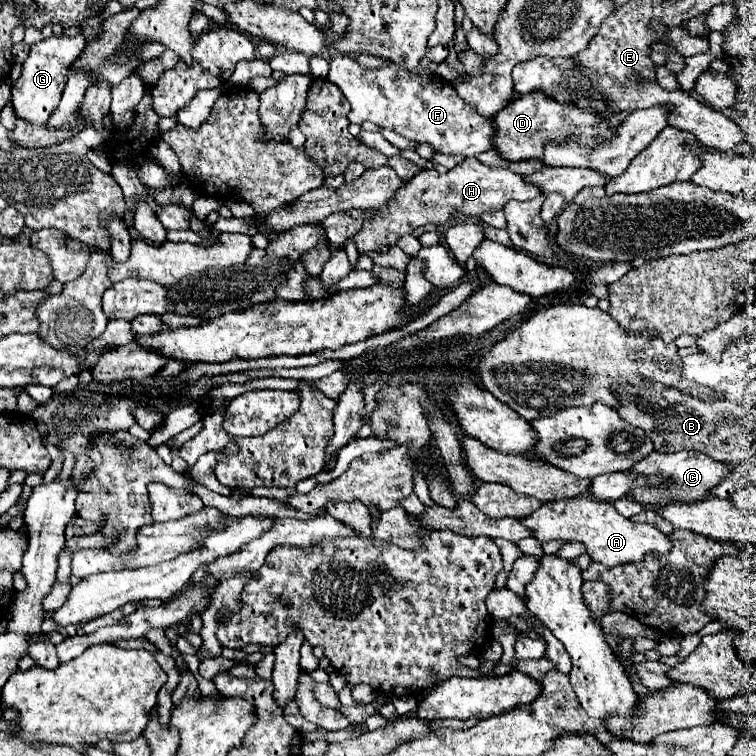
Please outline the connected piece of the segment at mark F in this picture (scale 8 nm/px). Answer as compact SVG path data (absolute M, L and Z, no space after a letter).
M336 56L330 60L328 80L346 96L352 108L348 112L352 124L362 124L366 120L374 122L380 128L394 130L418 144L430 142L434 152L440 154L478 156L480 152L494 148L494 118L486 118L464 104L448 82L442 82L430 72L410 72L396 64L368 70L350 56Z

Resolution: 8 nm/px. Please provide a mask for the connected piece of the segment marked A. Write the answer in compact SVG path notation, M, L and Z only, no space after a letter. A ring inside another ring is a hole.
M572 498L572 500L558 500L542 504L534 514L522 520L530 530L534 530L540 542L548 540L578 540L586 544L586 550L594 562L602 562L606 566L622 566L630 562L642 562L646 554L666 554L674 546L670 534L654 528L652 524L632 522L616 512L612 502L602 502L594 498Z

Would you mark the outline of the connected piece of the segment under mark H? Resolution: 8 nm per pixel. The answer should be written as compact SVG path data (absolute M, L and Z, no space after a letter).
M466 158L460 166L440 174L435 169L424 168L418 172L410 184L402 186L398 190L398 196L388 202L388 206L380 208L380 218L378 222L364 220L362 230L352 236L356 248L360 254L370 254L376 252L380 246L394 246L398 238L404 234L412 234L418 226L424 224L444 224L450 220L452 210L478 218L482 212L494 212L502 210L504 204L510 200L530 200L536 198L540 192L536 188L526 188L522 184L522 176L514 174L506 168L490 168L478 162L476 158Z

